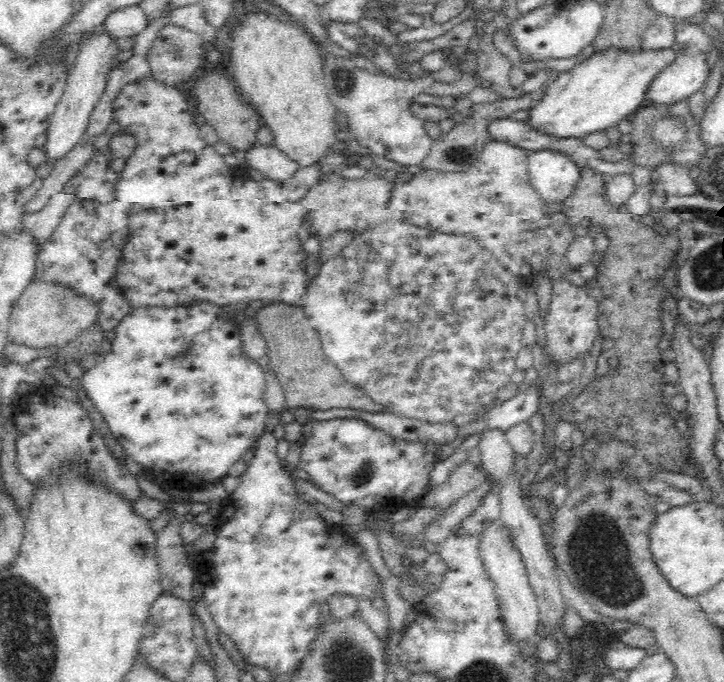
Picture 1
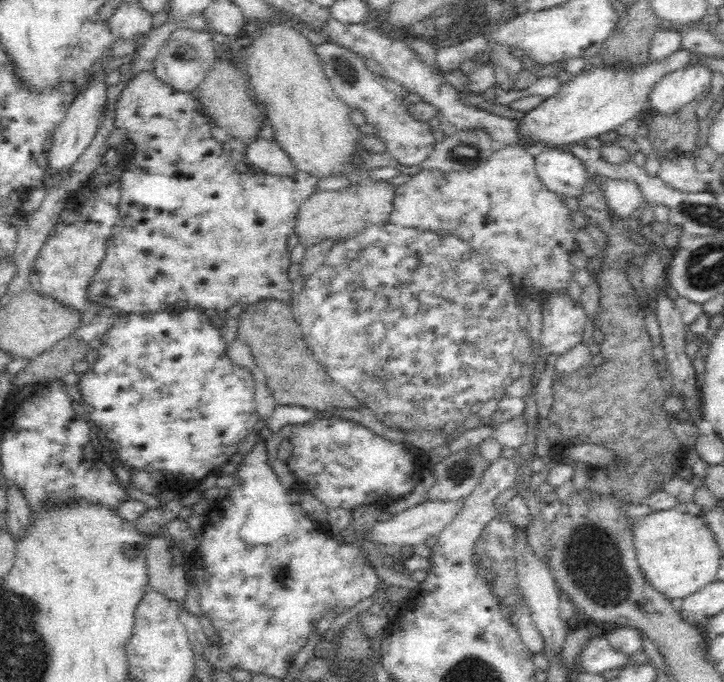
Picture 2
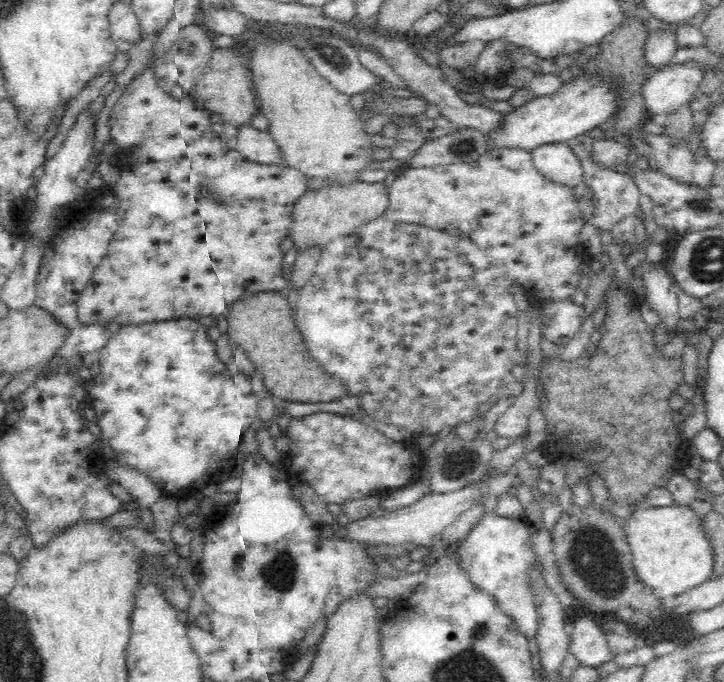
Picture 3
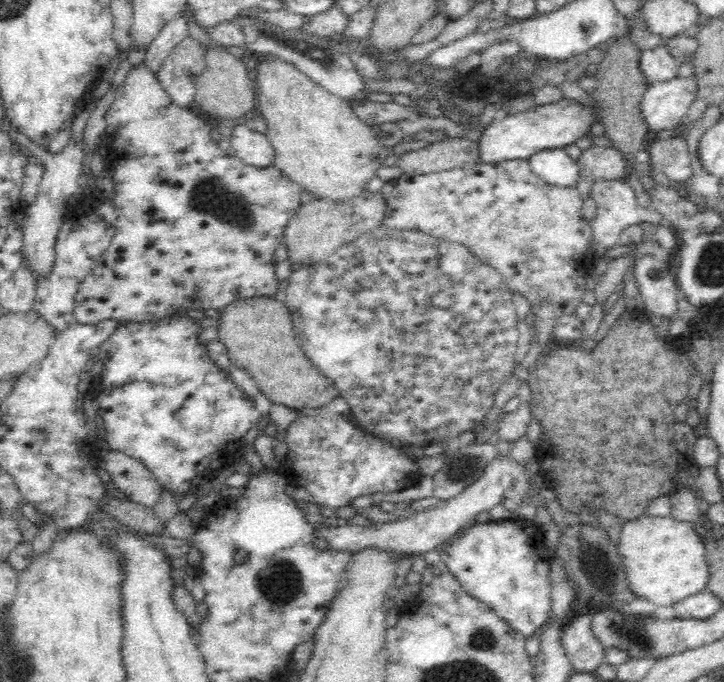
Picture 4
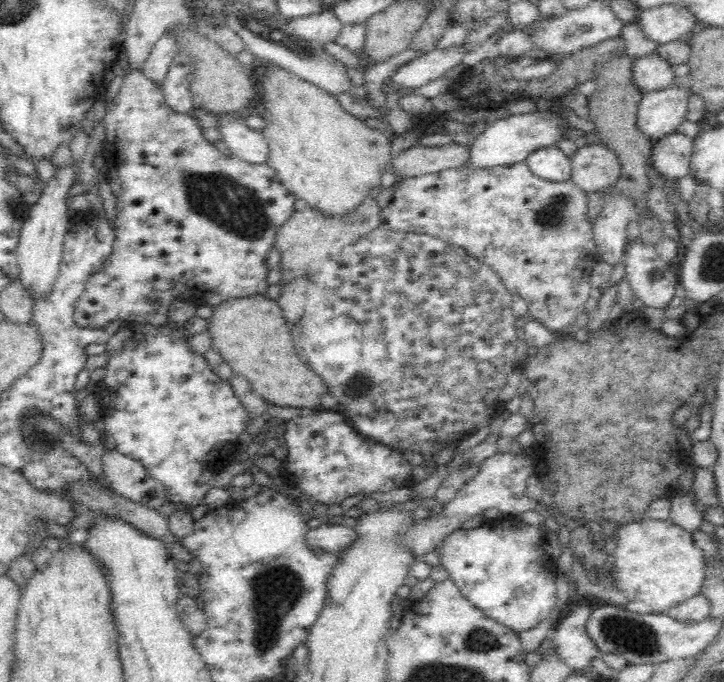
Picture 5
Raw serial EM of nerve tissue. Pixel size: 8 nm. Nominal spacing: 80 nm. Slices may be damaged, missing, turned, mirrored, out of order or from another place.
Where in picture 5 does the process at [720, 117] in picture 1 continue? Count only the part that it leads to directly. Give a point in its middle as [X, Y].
[722, 158]

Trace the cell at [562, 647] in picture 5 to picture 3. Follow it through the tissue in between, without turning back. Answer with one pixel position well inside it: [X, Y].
[586, 641]

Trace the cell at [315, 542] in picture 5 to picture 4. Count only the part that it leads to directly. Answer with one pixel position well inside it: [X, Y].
[506, 484]

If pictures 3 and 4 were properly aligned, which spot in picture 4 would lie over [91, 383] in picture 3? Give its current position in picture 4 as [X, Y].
[90, 377]

